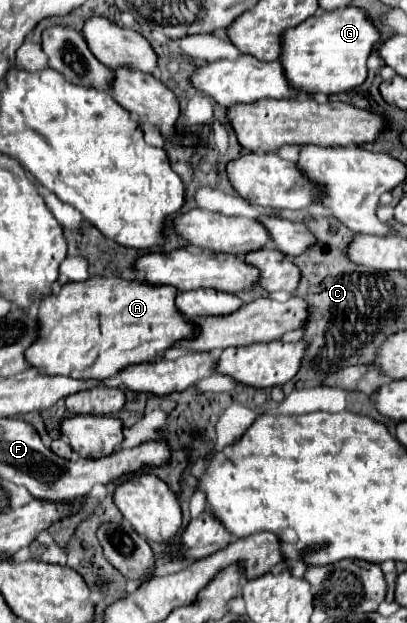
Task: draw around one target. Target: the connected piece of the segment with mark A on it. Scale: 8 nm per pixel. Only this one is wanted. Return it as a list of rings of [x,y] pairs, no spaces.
[[[88,277],[80,283],[64,283],[58,295],[46,295],[40,303],[40,339],[26,351],[26,359],[44,375],[112,377],[128,365],[154,361],[182,337],[194,335],[194,327],[176,311],[174,287],[132,283],[116,277]]]

